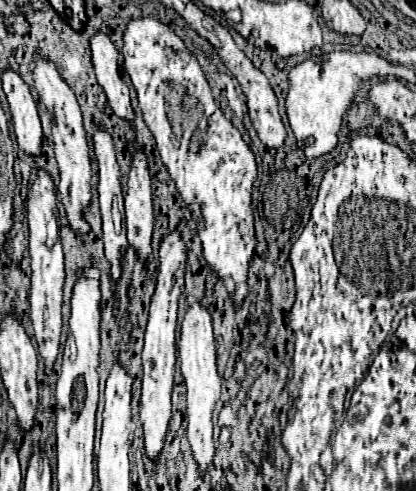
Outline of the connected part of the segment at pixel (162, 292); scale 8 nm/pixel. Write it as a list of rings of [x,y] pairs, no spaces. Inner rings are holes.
[[[178,231],[168,233],[160,245],[160,267],[158,267],[158,283],[150,303],[150,317],[146,325],[146,339],[142,349],[142,397],[140,397],[140,421],[144,427],[144,445],[146,457],[150,461],[158,461],[158,455],[164,447],[164,437],[168,431],[168,423],[172,417],[172,377],[174,377],[174,361],[176,361],[176,311],[180,287],[184,283],[186,271],[186,247]]]

